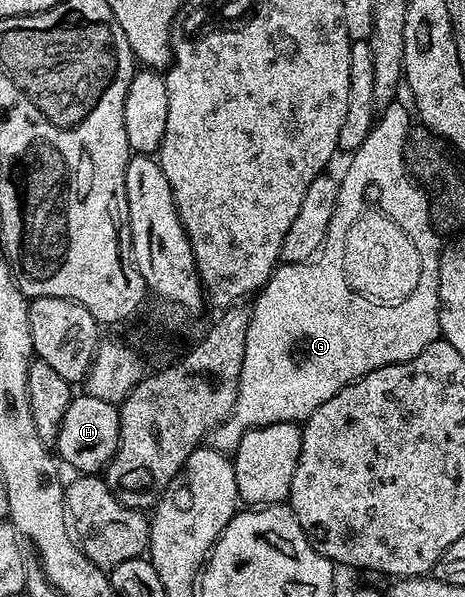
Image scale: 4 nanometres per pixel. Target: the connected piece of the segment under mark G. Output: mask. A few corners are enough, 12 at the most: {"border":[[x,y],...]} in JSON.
{"border":[[399,102],[350,155],[323,247],[254,295],[209,442],[302,424],[440,337],[439,276],[385,208]]}

